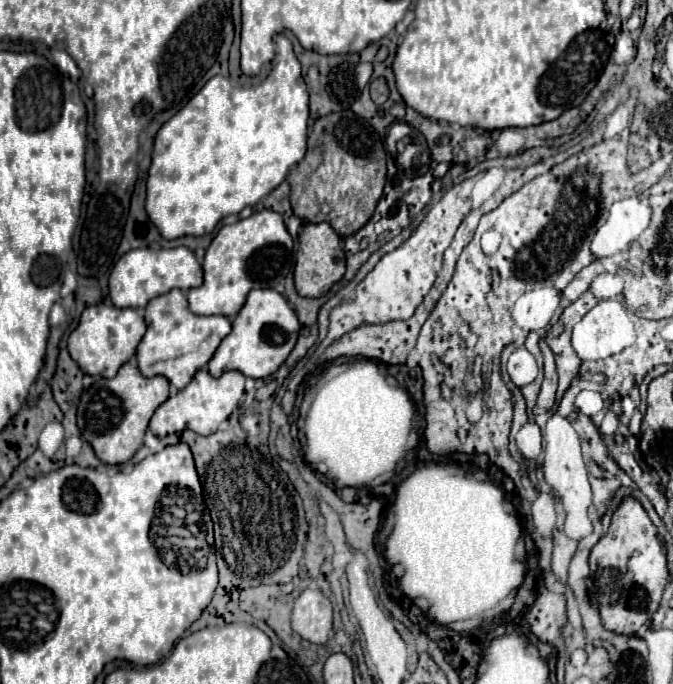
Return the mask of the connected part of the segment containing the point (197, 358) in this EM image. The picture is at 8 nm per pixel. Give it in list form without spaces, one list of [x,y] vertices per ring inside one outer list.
[[[170,290],[164,296],[150,300],[146,306],[146,334],[138,344],[136,358],[144,376],[166,376],[172,388],[182,390],[194,374],[210,362],[222,338],[230,334],[230,320],[224,316],[196,316],[188,310],[188,300],[182,290]]]

